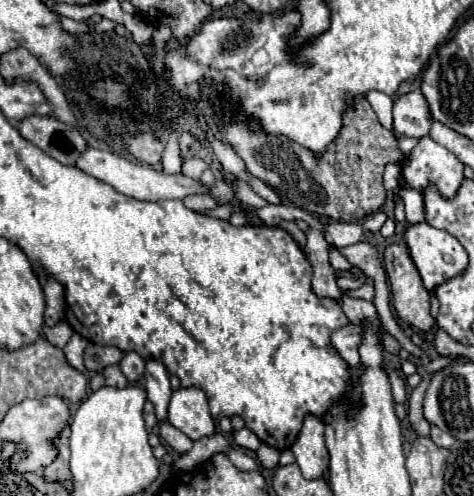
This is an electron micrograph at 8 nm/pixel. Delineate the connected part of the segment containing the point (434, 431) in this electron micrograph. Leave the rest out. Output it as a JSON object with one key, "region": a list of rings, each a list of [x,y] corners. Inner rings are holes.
{"region":[[[431,426],[431,440],[441,448],[451,448],[455,444],[455,438],[451,434],[447,434],[435,426]]]}

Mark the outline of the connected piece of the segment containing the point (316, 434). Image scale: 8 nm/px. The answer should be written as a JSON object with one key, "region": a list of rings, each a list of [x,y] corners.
{"region":[[[305,416],[301,432],[291,446],[291,452],[295,454],[295,462],[307,480],[319,478],[327,472],[329,454],[323,436],[323,422],[317,416]]]}

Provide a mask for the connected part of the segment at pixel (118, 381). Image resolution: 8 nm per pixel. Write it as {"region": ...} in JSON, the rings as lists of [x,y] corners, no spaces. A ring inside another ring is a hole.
{"region":[[[105,366],[103,368],[103,376],[105,376],[105,384],[107,386],[119,386],[123,388],[123,384],[127,384],[127,378],[123,376],[123,372],[119,370],[119,366]]]}

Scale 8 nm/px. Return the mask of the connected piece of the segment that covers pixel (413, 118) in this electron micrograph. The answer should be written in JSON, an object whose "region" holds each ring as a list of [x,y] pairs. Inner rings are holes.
{"region":[[[407,92],[393,96],[393,134],[423,138],[429,134],[429,108],[421,92]]]}

